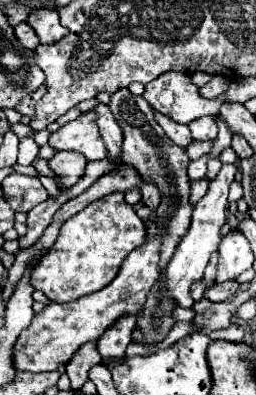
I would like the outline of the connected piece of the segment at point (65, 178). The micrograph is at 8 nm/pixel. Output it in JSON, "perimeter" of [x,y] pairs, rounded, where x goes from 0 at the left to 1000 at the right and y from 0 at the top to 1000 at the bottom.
{"perimeter":[[[223,382],[191,403],[191,423],[223,443],[223,473],[230,478],[293,468],[324,448],[332,418],[340,418],[340,408],[332,408],[332,397],[316,397],[316,387]]]}

